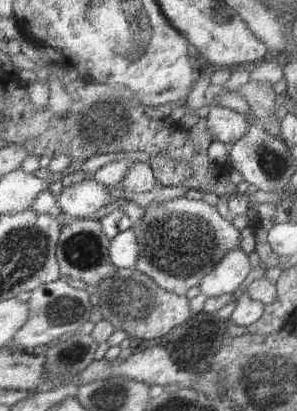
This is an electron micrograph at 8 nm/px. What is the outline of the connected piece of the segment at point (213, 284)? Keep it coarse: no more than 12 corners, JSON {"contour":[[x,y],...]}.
{"contour":[[231,250],[202,279],[207,298],[233,294],[252,267],[245,251]]}

